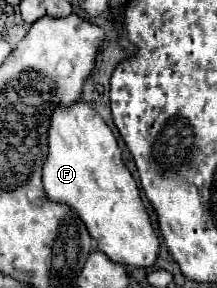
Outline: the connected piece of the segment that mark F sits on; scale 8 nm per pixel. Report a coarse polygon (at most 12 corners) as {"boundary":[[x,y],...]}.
{"boundary":[[92,103],[54,109],[42,183],[114,263],[160,247]]}

